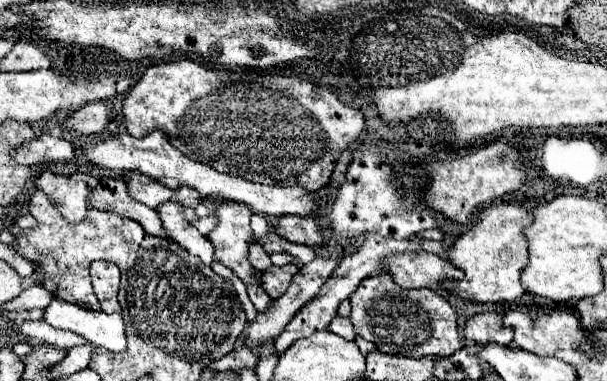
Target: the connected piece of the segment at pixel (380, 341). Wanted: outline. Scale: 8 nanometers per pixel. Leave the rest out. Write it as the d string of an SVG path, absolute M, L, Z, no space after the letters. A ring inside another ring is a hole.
M389 273L367 277L363 285L349 297L351 321L357 335L373 341L379 351L403 357L451 357L463 347L457 333L457 315L453 307L437 293L421 293L421 289L401 289ZM393 297L399 301L385 301Z

